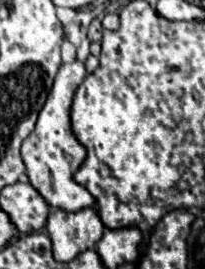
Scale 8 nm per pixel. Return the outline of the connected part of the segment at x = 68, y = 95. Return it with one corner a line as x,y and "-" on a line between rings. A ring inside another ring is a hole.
75,61
71,65
61,65
61,69
55,77
53,89
47,97
47,103
39,113
35,129
21,145
21,157
27,167
29,181
53,209
81,211
85,207
95,207
95,197
73,179
73,175
77,173
77,169
81,167
81,163
87,157
87,149
73,135
69,111
71,111
73,95
75,95
77,87
81,85
81,81
85,79
85,75
87,75
87,71
81,61

